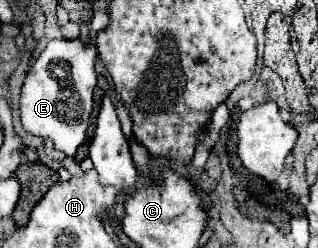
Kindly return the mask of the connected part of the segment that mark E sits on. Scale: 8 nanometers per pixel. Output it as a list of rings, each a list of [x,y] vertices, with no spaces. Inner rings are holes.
[[[79,37],[53,39],[47,43],[45,51],[35,59],[31,69],[25,73],[19,99],[21,123],[27,133],[51,139],[53,147],[63,151],[65,155],[75,155],[77,147],[85,139],[87,129],[81,129],[81,125],[89,125],[89,115],[93,109],[93,89],[97,85],[95,59],[97,49],[93,41],[83,43]],[[89,59],[93,59],[93,71],[87,69],[87,75],[77,75],[85,71],[81,67],[91,67]]]

